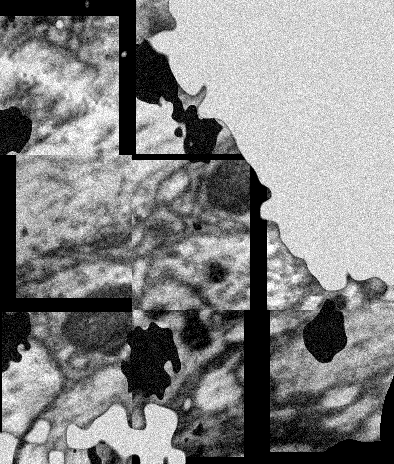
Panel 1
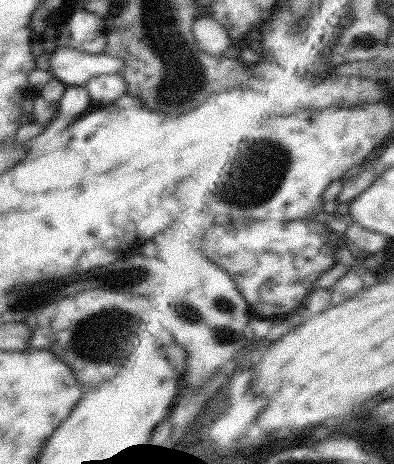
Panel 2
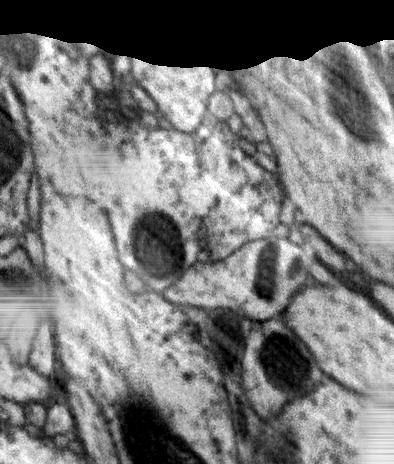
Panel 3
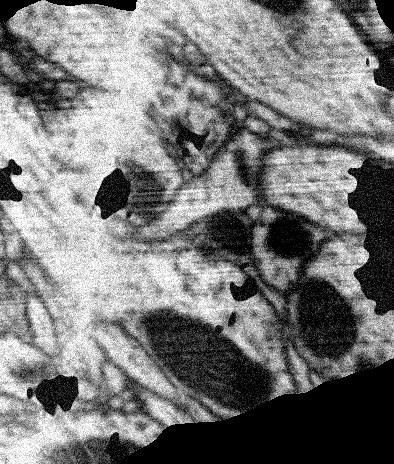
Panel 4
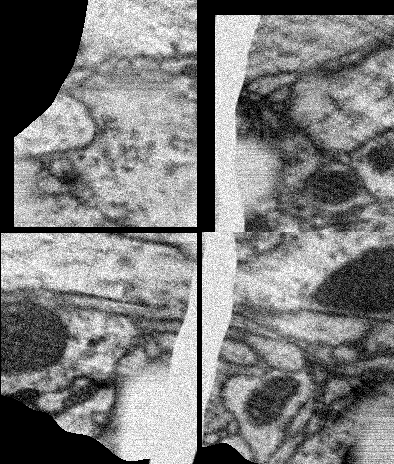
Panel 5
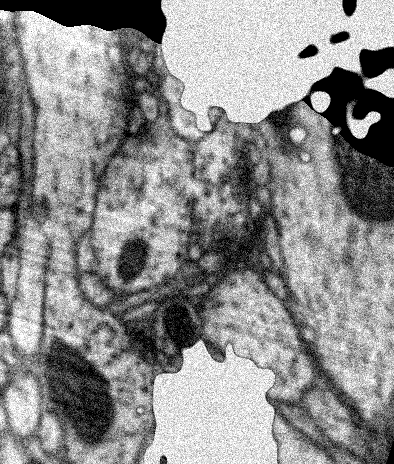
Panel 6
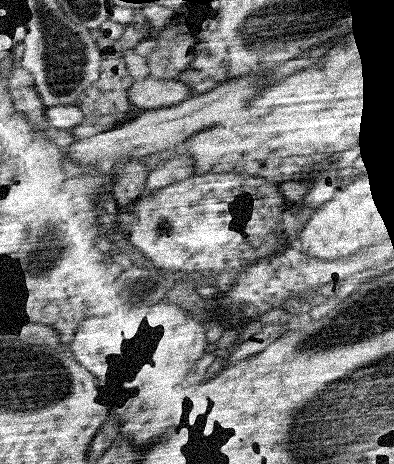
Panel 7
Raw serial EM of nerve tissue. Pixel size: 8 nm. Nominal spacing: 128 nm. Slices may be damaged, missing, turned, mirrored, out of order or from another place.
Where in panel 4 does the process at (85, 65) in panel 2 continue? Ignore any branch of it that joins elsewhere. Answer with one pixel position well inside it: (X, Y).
(41, 324)

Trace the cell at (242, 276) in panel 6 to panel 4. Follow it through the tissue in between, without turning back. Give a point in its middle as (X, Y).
(337, 189)

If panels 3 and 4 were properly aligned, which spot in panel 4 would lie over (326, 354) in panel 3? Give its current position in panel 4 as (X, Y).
(332, 213)

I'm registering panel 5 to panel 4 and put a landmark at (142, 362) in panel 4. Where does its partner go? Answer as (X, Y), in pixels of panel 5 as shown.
(359, 323)

